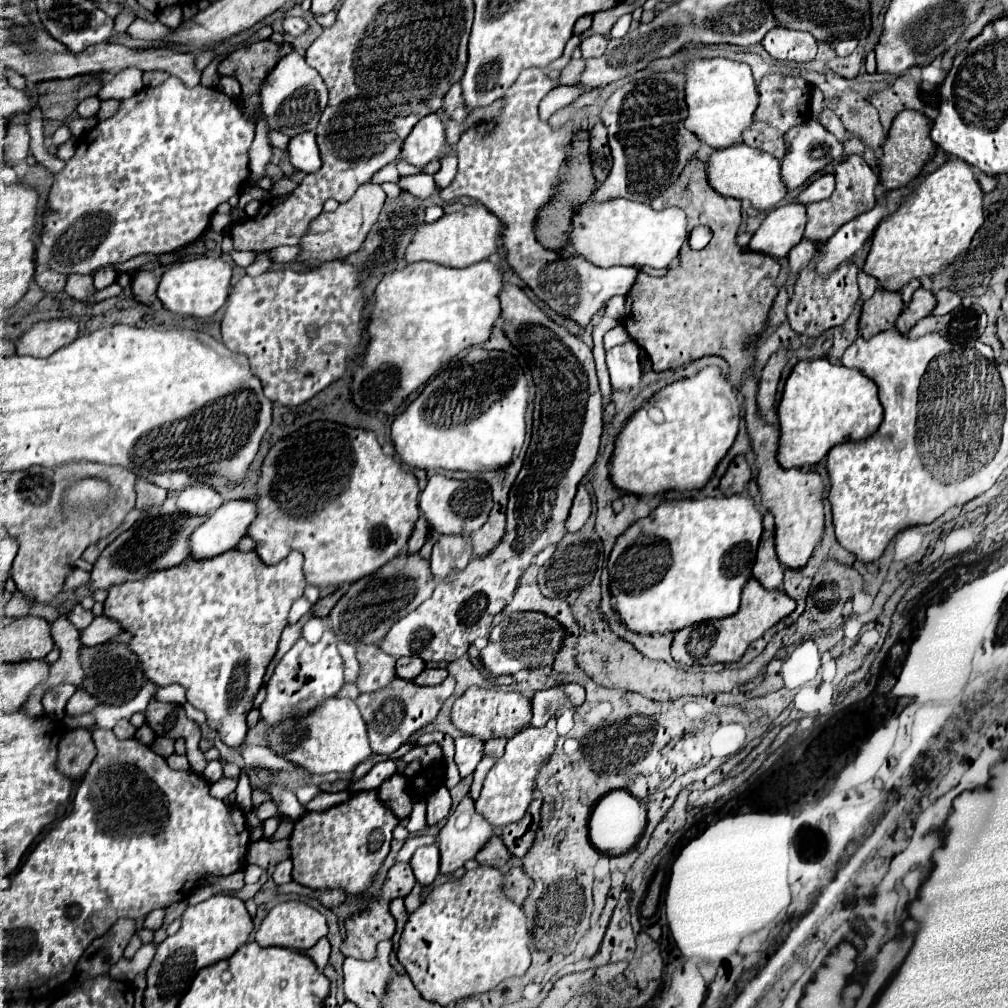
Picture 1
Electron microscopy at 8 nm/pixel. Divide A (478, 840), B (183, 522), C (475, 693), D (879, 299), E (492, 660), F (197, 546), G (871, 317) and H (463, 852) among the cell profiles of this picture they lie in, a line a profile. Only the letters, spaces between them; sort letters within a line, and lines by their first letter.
A H
B
C
D G
E
F

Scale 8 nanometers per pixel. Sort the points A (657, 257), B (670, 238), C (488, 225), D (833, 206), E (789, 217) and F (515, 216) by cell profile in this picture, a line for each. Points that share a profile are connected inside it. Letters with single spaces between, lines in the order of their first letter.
A B
C
D
E
F

